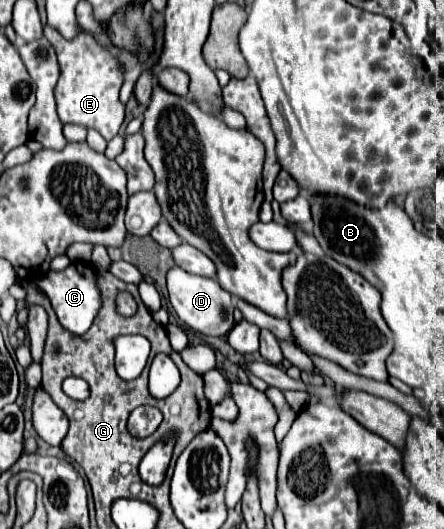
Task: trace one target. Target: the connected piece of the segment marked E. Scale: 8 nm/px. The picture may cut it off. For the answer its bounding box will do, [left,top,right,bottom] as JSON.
[45,24,125,140]

